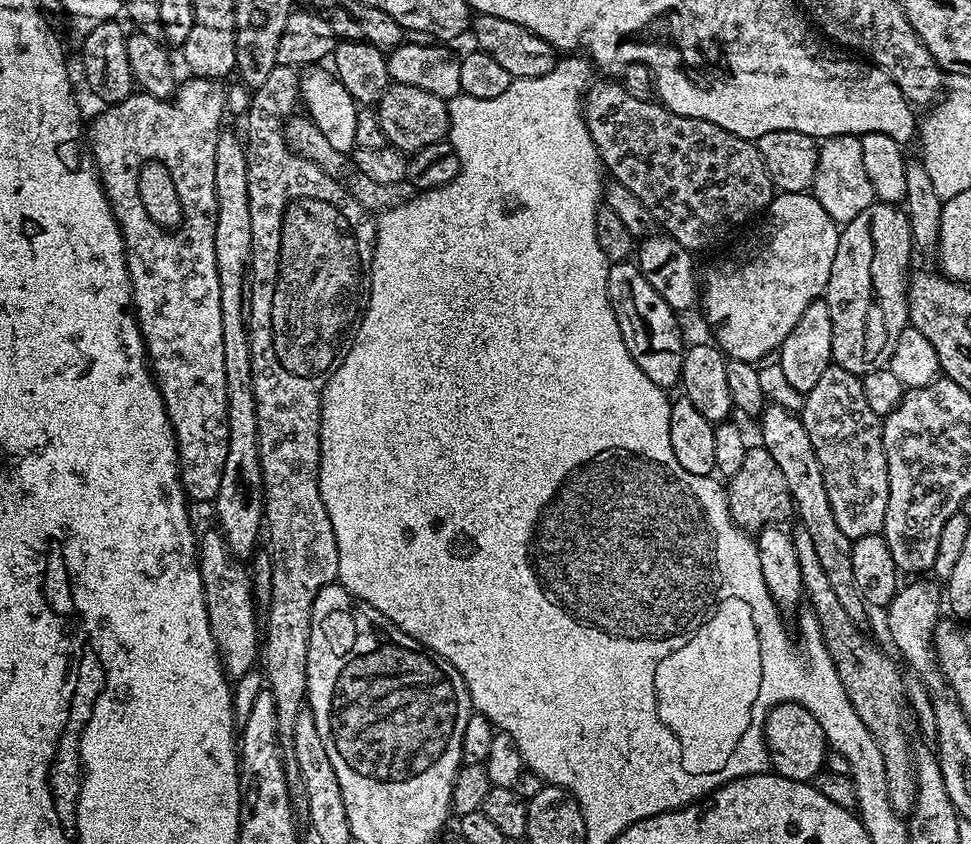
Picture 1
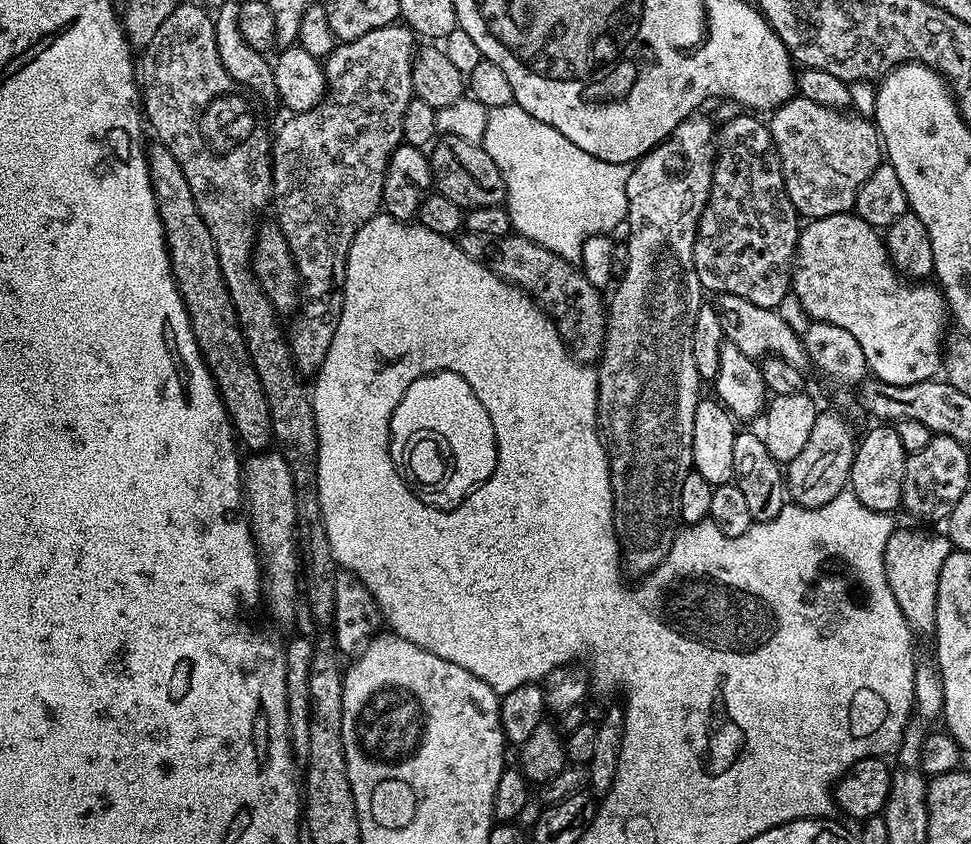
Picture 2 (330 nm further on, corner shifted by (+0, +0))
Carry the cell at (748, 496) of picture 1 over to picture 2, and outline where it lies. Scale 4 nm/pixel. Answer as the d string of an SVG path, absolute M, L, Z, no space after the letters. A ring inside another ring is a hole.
M821 411L814 422L814 430L810 430L810 438L806 446L798 454L798 458L794 458L786 466L786 483L791 503L801 504L804 508L821 508L834 502L834 498L838 498L838 494L842 494L849 487L857 443L857 434L855 436L852 433L851 426L838 413Z

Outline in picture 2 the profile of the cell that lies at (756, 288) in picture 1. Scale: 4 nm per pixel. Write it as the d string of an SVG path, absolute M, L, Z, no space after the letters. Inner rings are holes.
M852 212L809 219L801 227L791 291L813 321L830 322L854 334L858 346L862 346L862 354L868 356L868 371L875 379L894 386L906 386L933 379L941 371L942 341L946 336L944 323L949 323L950 313L943 291L935 283L928 283L932 282L905 283L888 255L885 237L870 226L870 222Z

